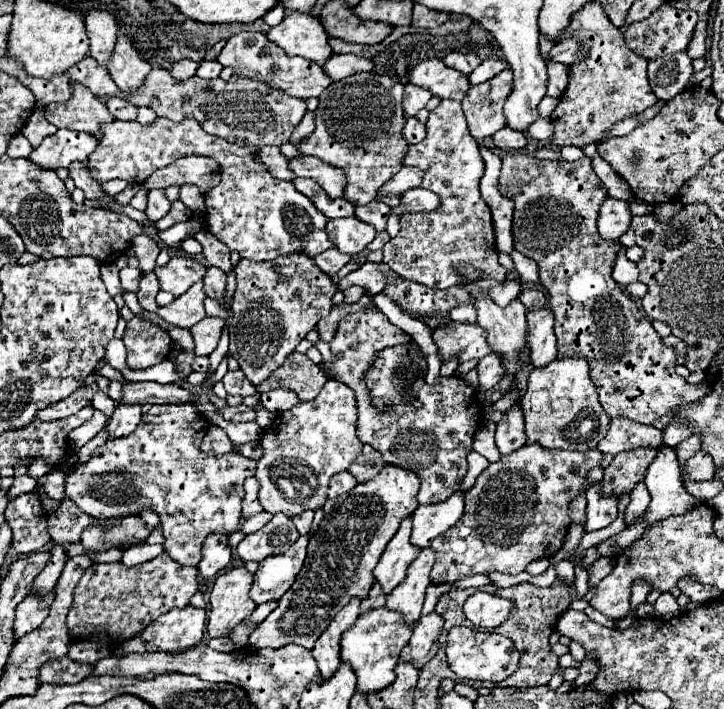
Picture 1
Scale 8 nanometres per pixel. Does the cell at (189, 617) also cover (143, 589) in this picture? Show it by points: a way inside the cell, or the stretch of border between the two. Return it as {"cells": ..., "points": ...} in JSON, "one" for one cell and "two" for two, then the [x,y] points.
{"cells":"two","points":[[125,642],[131,637],[137,636],[144,628],[149,627],[154,620],[158,619],[158,616],[169,612],[172,608],[185,608],[189,605]]}

